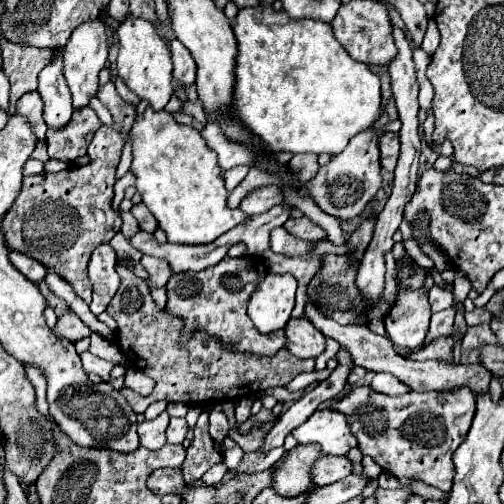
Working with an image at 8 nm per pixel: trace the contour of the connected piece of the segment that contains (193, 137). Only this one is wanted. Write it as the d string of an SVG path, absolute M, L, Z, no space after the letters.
M146 108L144 116L138 118L132 126L132 172L138 176L136 190L142 196L142 202L148 206L148 210L158 220L158 226L166 232L168 242L172 244L210 244L236 224L246 220L246 214L238 208L228 208L228 192L224 188L222 170L216 162L216 152L212 152L196 128L178 124L166 110L154 112L152 108Z

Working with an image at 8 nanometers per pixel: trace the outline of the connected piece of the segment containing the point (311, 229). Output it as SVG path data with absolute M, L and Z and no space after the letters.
M302 216L300 220L294 220L294 218L286 220L284 228L286 228L292 236L302 238L302 240L320 240L320 238L326 238L326 232L324 232L320 226L316 226L314 222L310 222L306 216Z

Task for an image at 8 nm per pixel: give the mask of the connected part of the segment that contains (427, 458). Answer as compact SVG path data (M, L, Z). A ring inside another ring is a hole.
M360 386L334 402L332 408L346 414L362 454L370 456L402 484L410 478L420 478L442 492L450 492L454 478L452 454L464 442L476 412L474 394L468 386L448 392L408 392L396 398L376 394L370 386Z

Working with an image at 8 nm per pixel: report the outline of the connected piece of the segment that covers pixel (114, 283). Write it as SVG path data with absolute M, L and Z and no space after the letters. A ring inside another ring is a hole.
M108 242L96 246L96 250L90 254L88 276L94 286L94 298L92 298L90 310L96 316L106 310L114 292L120 286L120 276L116 274L116 262L118 262L116 252Z

